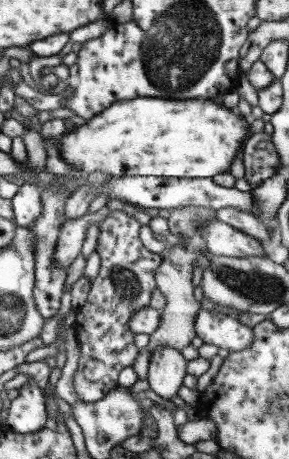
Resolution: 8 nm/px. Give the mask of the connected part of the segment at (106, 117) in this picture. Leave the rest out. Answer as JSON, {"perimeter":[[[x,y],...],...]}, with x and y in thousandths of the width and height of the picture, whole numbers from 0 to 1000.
{"perimeter":[[[491,209],[439,218],[391,224],[381,233],[370,233],[363,242],[349,242],[343,251],[301,259],[287,272],[273,272],[242,288],[225,285],[204,303],[194,303],[194,322],[201,325],[201,340],[232,357],[249,359],[260,370],[280,370],[287,381],[308,377],[346,375],[370,383],[547,383],[557,388],[730,388],[737,381],[765,381],[792,373],[792,357],[806,346],[827,309],[841,307],[851,290],[862,283],[865,264],[841,259],[813,237],[785,237],[765,233],[765,227],[751,229],[734,216],[488,216]]]}

